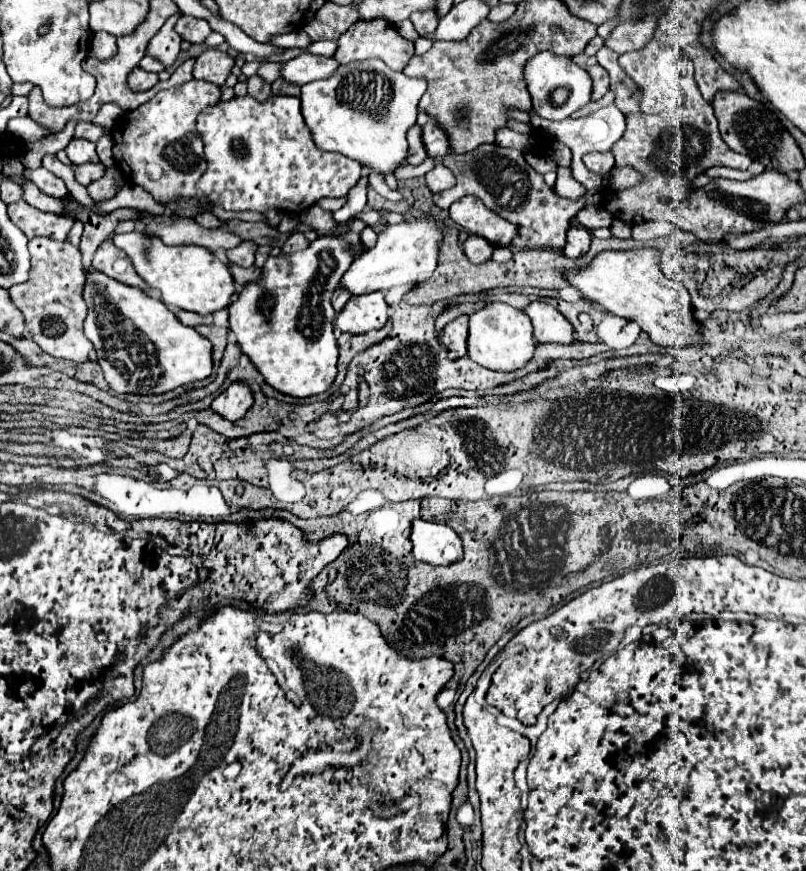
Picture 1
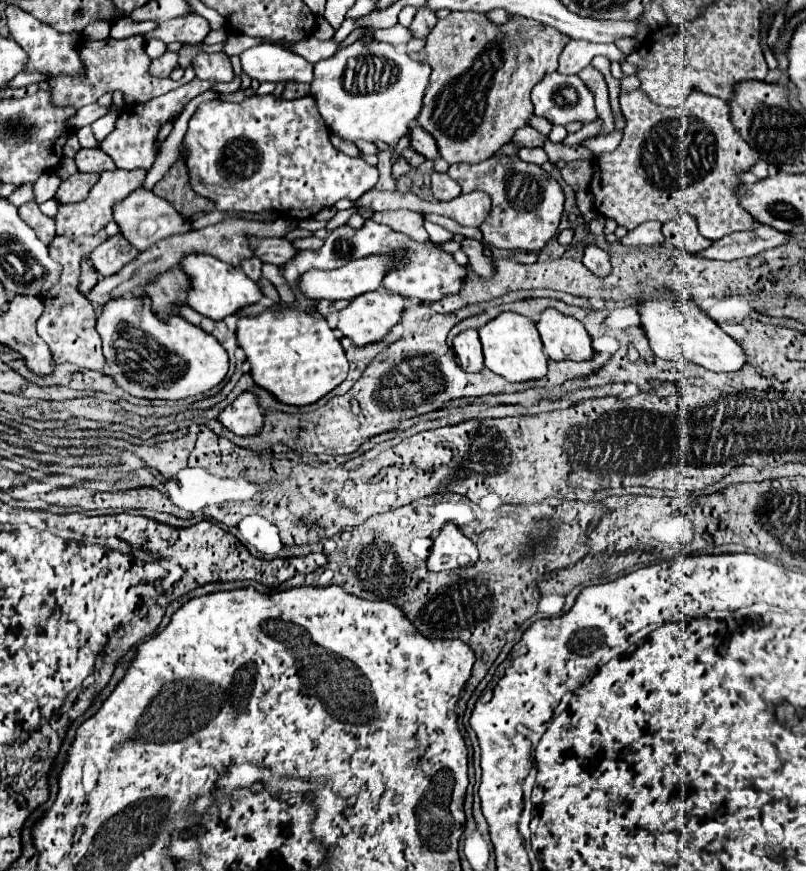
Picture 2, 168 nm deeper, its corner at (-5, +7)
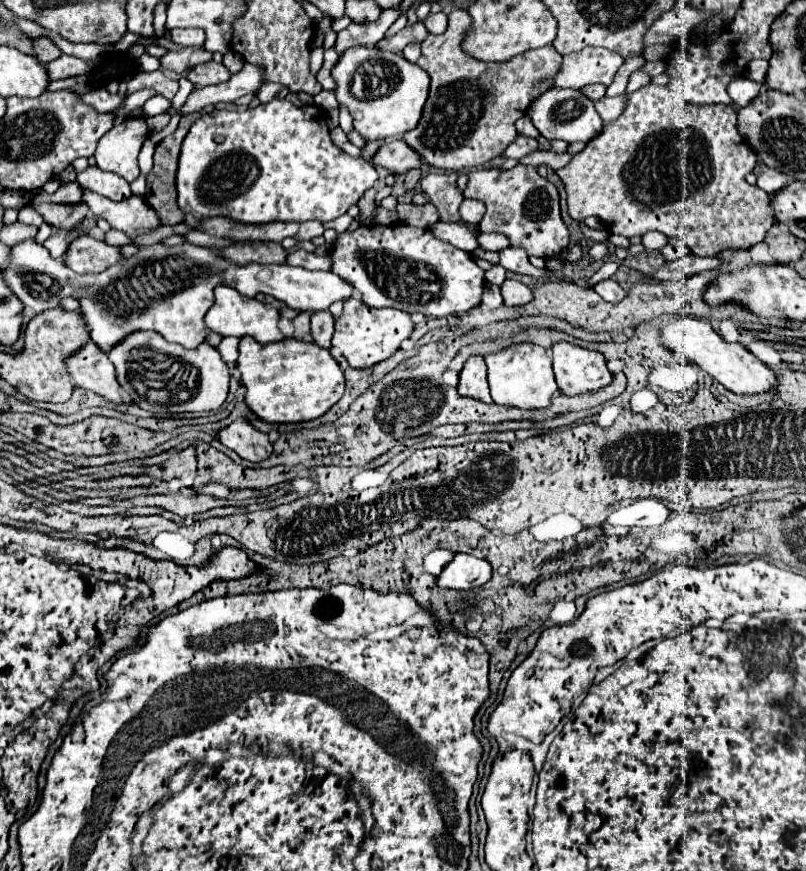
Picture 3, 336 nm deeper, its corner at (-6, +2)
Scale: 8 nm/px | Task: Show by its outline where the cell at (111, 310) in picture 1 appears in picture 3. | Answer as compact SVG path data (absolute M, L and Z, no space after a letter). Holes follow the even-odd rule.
M136 331L116 345L108 357L116 367L116 379L122 389L138 407L154 415L172 417L178 413L218 411L228 397L228 367L220 353L208 343L188 351L178 343L168 343L154 331Z

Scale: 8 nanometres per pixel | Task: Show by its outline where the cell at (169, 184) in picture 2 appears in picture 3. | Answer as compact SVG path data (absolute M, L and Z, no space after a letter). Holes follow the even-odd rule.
M192 113L192 115L186 115L180 119L180 125L178 129L166 137L164 141L160 141L156 145L156 151L154 151L154 167L150 169L148 177L146 177L146 203L158 213L158 219L160 219L160 225L178 225L182 223L184 219L184 213L178 209L178 203L176 203L176 167L178 167L178 155L180 155L180 145L190 129L190 125L200 117L202 113Z

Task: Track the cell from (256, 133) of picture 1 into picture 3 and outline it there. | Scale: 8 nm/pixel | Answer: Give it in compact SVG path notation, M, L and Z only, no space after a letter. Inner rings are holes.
M276 99L246 111L212 111L202 115L190 127L176 171L178 207L184 211L184 223L196 229L210 217L228 217L242 225L264 225L272 221L332 221L358 203L362 193L378 181L376 167L362 157L350 157L330 141L328 113L316 105L296 107L288 99Z

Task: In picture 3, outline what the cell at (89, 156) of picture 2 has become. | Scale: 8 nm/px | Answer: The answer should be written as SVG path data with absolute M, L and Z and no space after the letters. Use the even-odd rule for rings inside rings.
M88 167L86 171L78 173L78 183L80 183L80 187L100 193L102 197L112 199L112 201L128 199L132 195L126 179L120 179L120 175L116 175L116 173L100 171L98 167Z

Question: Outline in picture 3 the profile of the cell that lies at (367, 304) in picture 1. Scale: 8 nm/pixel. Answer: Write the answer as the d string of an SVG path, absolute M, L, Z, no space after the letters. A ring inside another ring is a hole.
M346 299L342 315L334 321L336 333L332 337L332 347L340 351L340 355L354 369L368 369L376 363L388 359L400 349L400 343L408 339L414 331L414 321L410 313L400 309L374 309L362 303L362 299Z

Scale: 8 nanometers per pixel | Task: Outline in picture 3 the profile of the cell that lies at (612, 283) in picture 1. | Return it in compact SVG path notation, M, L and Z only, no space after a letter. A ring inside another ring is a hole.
M682 317L682 321L672 321L662 329L662 343L676 357L694 361L694 365L710 373L718 383L722 383L728 391L736 395L760 395L778 389L778 379L772 369L768 369L760 359L756 359L744 345L722 341L708 321L694 317Z

